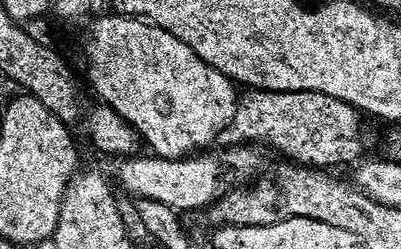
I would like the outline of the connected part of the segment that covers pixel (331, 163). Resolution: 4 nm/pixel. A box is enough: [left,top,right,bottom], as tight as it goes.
[220,91,366,169]

